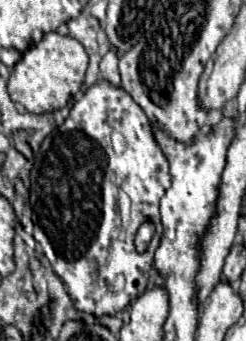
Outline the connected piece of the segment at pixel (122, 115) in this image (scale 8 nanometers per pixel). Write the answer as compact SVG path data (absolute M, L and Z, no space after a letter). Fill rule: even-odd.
M98 80L98 82L92 84L92 86L84 92L84 96L72 106L68 120L66 120L62 126L58 126L58 130L52 132L52 134L42 142L42 146L40 146L40 150L38 150L36 158L34 158L34 168L32 168L32 174L30 174L30 182L32 182L32 188L30 188L30 204L32 204L32 210L34 210L34 212L32 212L34 238L36 238L38 246L42 248L42 254L48 258L52 270L54 270L54 272L60 276L60 280L66 284L66 290L68 290L68 294L70 294L70 298L72 298L72 302L74 302L74 308L80 310L80 312L92 314L92 316L96 316L96 318L100 318L100 316L114 316L114 314L122 312L130 302L124 302L124 300L120 298L122 294L112 294L112 292L110 292L110 286L114 284L114 280L116 280L118 274L124 274L124 276L126 276L126 282L130 282L130 300L136 298L140 292L144 292L146 282L148 282L148 274L150 274L152 264L154 264L154 250L158 248L160 236L162 236L160 210L158 210L158 208L160 208L160 198L162 198L164 192L170 188L168 160L166 160L166 156L162 154L162 150L160 150L160 146L158 146L156 138L154 138L152 124L150 124L150 120L146 118L146 114L142 112L142 108L132 100L132 96L130 96L126 90L122 90L122 88L118 88L118 86L112 86L108 80ZM144 168L150 168L150 186L148 186L148 178L146 178L146 198L142 198L142 200L138 200L138 202L136 202L136 198L130 198L130 200L134 200L134 202L132 202L132 208L130 208L130 224L128 224L128 228L124 230L124 228L122 228L122 216L120 216L120 210L118 210L118 192L120 192L122 184L126 184L128 176L146 176L146 174L144 174ZM144 218L146 218L146 220L152 220L158 230L156 230L156 234L154 234L154 238L152 238L150 248L146 250L146 254L140 254L140 252L136 252L136 248L134 248L134 234L136 234L138 226L144 222Z

